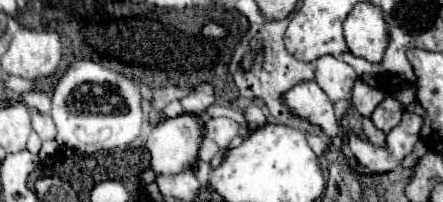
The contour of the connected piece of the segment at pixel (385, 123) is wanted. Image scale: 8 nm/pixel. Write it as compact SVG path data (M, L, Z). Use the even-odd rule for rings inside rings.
M386 96L386 100L374 110L372 114L372 122L384 132L388 134L394 126L398 126L402 118L402 106L398 100L394 100L392 96Z

